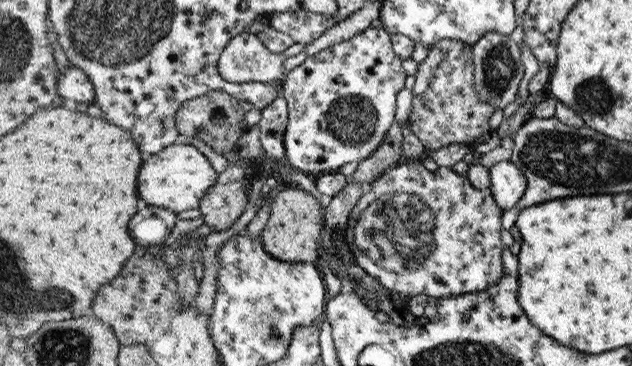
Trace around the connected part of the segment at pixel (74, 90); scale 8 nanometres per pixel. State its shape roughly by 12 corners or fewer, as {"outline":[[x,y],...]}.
{"outline":[[73,65],[58,78],[66,104],[95,102],[95,83]]}

